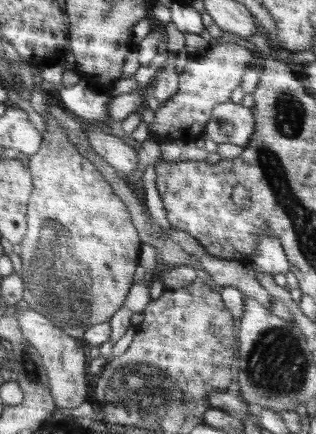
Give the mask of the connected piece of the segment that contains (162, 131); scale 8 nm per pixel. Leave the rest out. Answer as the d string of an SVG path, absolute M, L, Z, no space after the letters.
M224 43L210 46L203 56L198 59L188 58L184 72L179 75L178 92L162 103L158 111L154 111L153 122L148 124L150 138L162 140L177 140L183 143L194 143L204 136L206 123L211 119L214 107L230 101L230 95L240 86L246 69L253 67L257 57L250 49L238 44Z

